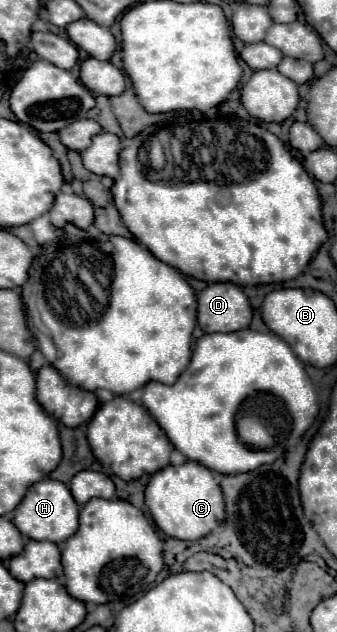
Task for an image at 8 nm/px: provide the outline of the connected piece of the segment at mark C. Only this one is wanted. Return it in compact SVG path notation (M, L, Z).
M196 462L168 466L152 474L146 486L146 506L156 526L178 540L200 540L224 520L224 498L212 472Z

